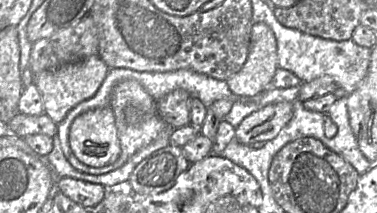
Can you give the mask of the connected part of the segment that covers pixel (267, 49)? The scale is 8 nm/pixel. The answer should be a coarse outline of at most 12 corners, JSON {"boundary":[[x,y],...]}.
{"boundary":[[252,26],[247,60],[226,82],[235,96],[256,98],[278,67],[277,41]]}

